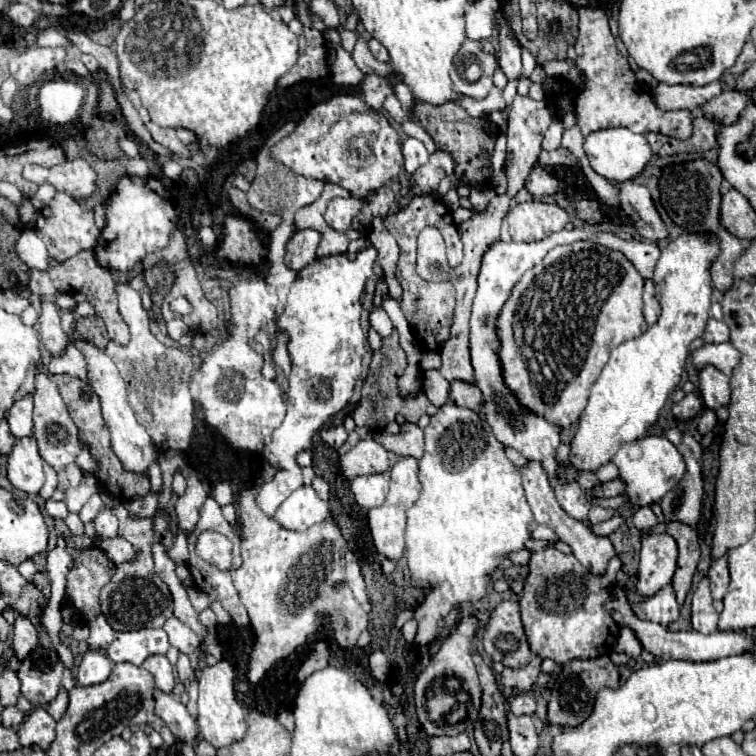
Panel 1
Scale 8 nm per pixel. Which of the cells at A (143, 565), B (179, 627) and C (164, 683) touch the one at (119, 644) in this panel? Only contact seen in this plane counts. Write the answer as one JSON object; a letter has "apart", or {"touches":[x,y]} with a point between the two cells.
{"A":{"touches":[138,629]},"B":{"touches":[167,636]},"C":{"touches":[153,654]}}

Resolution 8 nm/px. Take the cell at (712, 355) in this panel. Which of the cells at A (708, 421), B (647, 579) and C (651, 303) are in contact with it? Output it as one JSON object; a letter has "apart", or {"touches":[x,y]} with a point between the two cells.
{"A":"apart","B":"apart","C":"apart"}

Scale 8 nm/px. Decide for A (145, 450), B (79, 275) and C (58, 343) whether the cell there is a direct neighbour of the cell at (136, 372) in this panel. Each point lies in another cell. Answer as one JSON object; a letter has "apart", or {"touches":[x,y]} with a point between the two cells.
{"A":{"touches":[129,403]},"B":{"touches":[123,319]},"C":"apart"}

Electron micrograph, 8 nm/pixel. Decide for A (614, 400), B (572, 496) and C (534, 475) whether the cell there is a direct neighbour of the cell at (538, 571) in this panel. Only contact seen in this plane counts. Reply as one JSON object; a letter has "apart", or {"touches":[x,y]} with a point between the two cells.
{"A":"apart","B":"apart","C":{"touches":[590,569]}}

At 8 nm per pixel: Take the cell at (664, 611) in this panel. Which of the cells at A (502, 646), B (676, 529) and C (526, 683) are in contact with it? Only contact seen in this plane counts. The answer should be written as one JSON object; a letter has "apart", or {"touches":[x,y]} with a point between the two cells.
{"A":"apart","B":{"touches":[675,594]},"C":"apart"}

